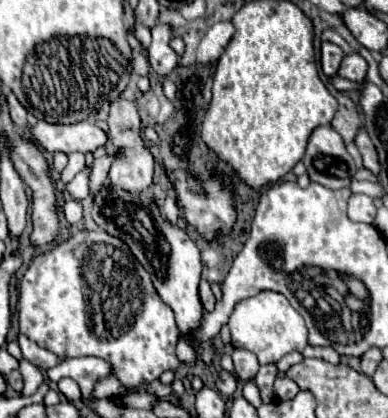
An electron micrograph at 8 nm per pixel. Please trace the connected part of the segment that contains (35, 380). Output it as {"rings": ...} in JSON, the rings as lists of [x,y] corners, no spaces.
{"rings":[[[21,360],[21,362],[19,362],[19,372],[21,372],[23,382],[25,382],[21,394],[23,394],[23,396],[31,396],[31,394],[35,394],[35,390],[43,384],[43,376],[41,376],[39,368],[33,366],[33,364],[27,362],[27,360]]]}

